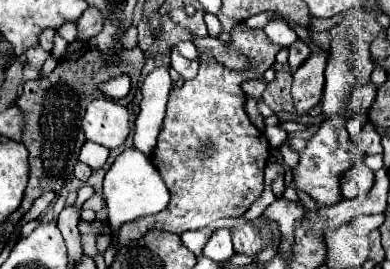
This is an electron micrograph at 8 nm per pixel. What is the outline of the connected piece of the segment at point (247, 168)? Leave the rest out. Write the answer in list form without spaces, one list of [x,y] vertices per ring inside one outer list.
[[[238,23],[228,35],[228,49],[244,53],[248,61],[256,61],[256,69],[248,69],[248,73],[232,73],[230,69],[224,69],[224,65],[216,65],[216,59],[210,53],[200,53],[198,75],[184,81],[180,89],[172,89],[164,125],[156,149],[150,155],[170,191],[168,209],[122,225],[118,239],[112,239],[110,243],[116,251],[152,229],[182,235],[184,231],[200,229],[222,217],[238,217],[262,195],[270,145],[264,133],[248,119],[242,83],[262,79],[264,71],[274,65],[280,45],[274,45],[262,29],[250,29],[246,23]]]

